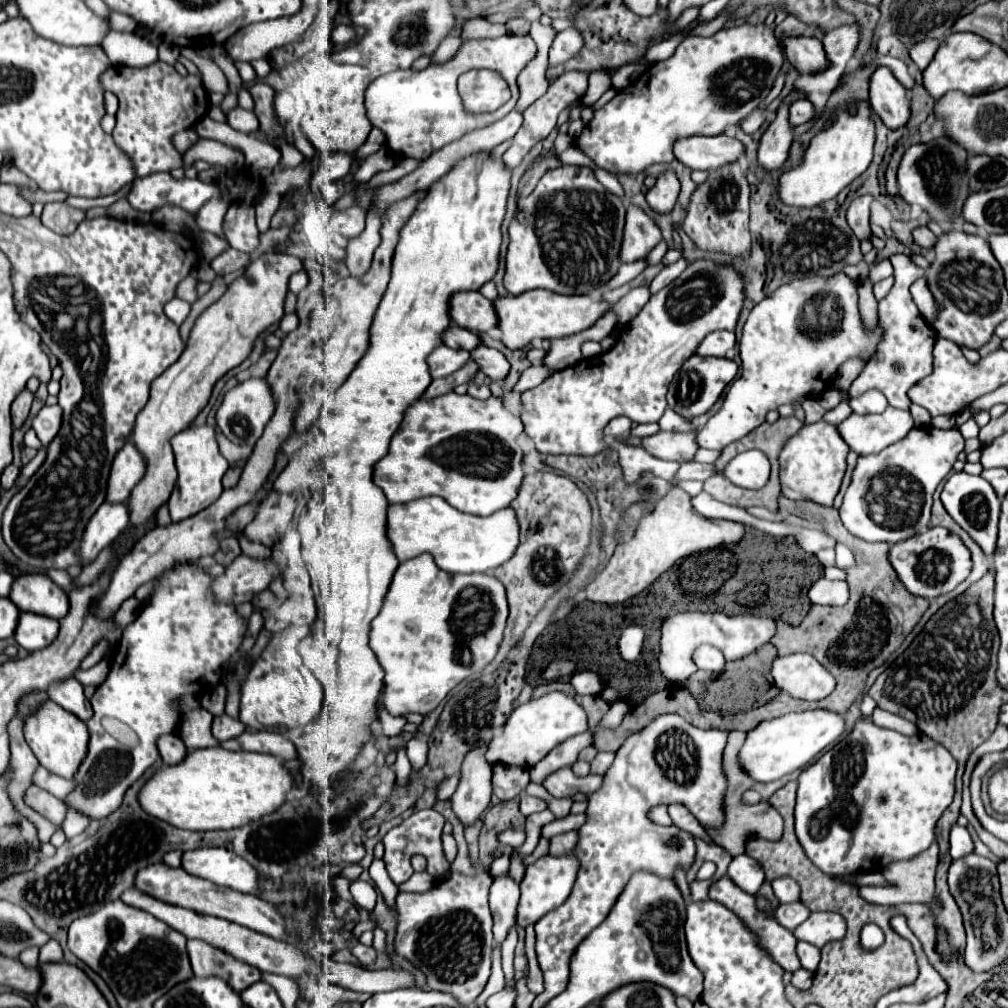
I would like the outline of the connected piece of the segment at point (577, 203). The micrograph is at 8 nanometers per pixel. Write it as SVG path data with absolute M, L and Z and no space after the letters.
M563 165L547 171L535 191L525 199L519 199L519 211L509 225L509 249L505 259L503 285L511 295L531 289L549 289L563 295L587 295L607 283L619 267L619 247L623 239L625 205L609 193L597 179L591 167Z

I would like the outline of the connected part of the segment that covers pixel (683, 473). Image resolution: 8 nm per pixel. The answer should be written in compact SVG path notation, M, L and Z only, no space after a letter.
M691 461L691 463L683 463L679 473L677 473L677 479L699 479L699 481L707 481L707 477L713 477L715 475L715 465L713 463L697 463L697 461Z

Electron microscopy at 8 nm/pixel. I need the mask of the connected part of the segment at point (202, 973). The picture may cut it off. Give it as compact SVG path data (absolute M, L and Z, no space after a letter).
M189 939L187 941L187 953L191 959L191 967L193 973L197 973L199 977L221 977L225 979L237 993L241 993L243 989L247 989L249 985L261 981L263 973L235 957L231 957L229 953L211 947L205 941L199 939Z

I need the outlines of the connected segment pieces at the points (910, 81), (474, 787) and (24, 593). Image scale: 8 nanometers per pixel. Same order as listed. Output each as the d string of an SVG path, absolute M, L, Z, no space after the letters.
M875 55L874 64L877 66L888 66L898 81L910 92L915 85L915 80L908 72L907 65L899 59L889 55L879 57Z
M485 747L471 751L465 757L459 787L449 799L451 809L463 827L473 827L487 811L493 795L491 775L491 765L485 761Z
M29 573L15 579L9 599L23 611L63 619L69 611L69 597L47 575Z

